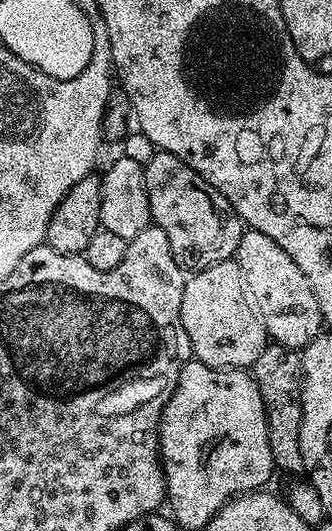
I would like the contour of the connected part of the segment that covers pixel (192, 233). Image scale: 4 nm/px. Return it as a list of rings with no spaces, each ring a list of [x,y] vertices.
[[[157,150],[149,162],[144,163],[147,198],[149,200],[149,216],[152,225],[163,228],[167,232],[167,240],[171,240],[171,252],[175,256],[175,264],[179,264],[186,272],[196,272],[216,262],[230,261],[239,248],[239,240],[243,233],[243,223],[239,215],[229,206],[229,201],[218,190],[211,188],[199,172],[192,170],[179,156],[171,156],[171,152]]]

